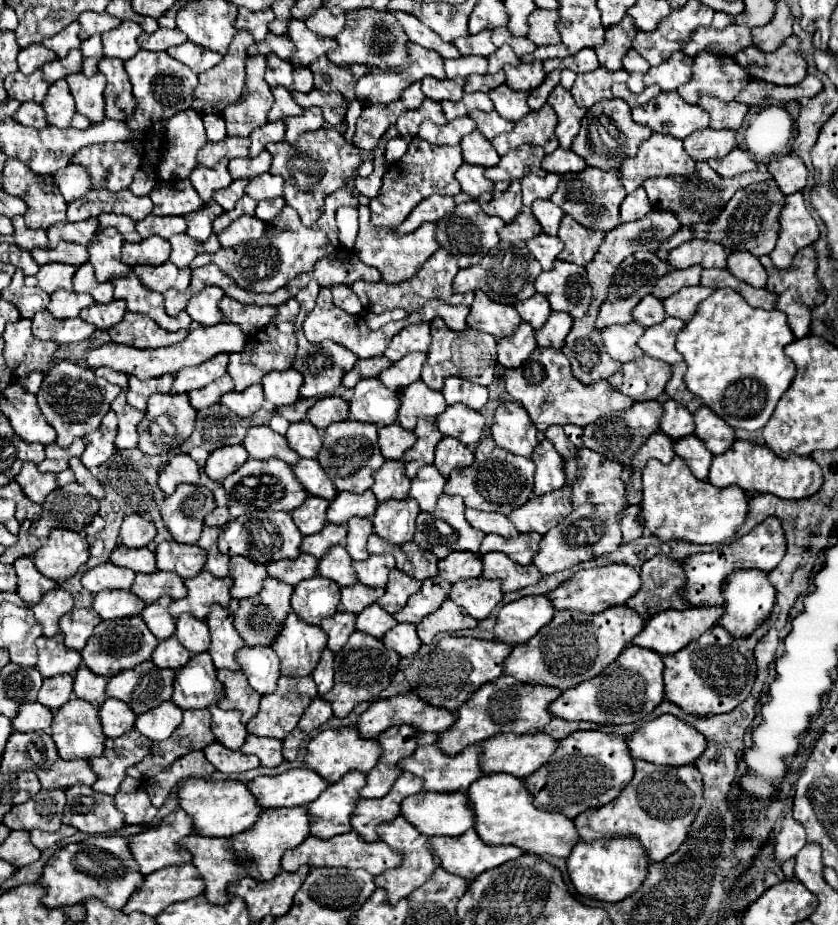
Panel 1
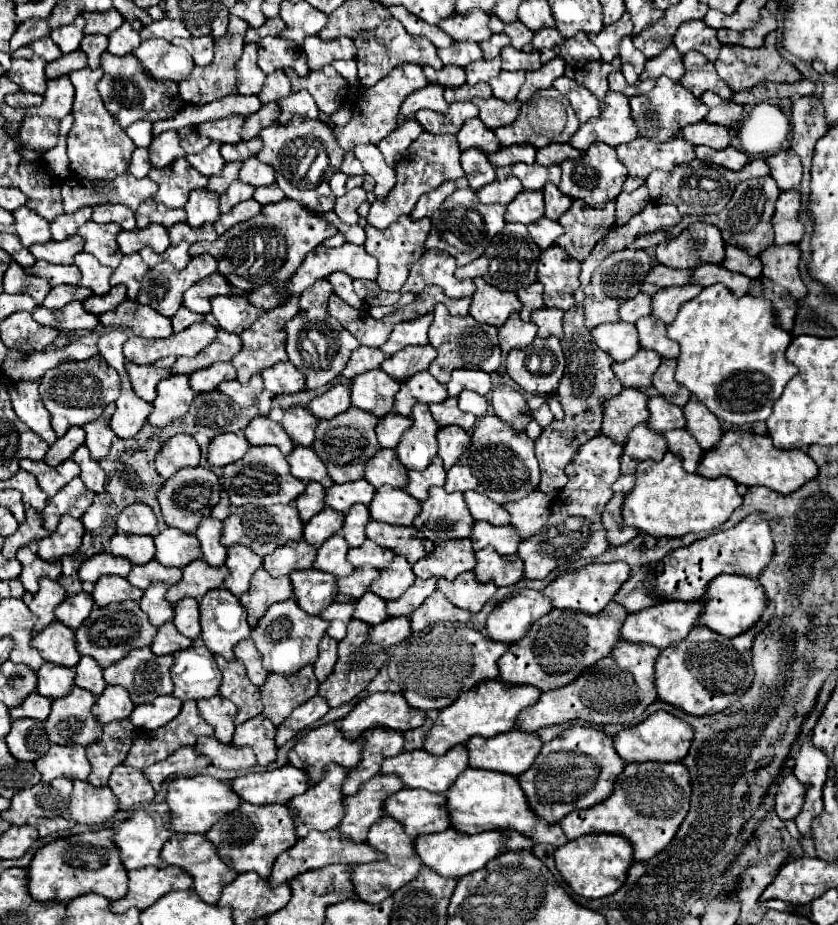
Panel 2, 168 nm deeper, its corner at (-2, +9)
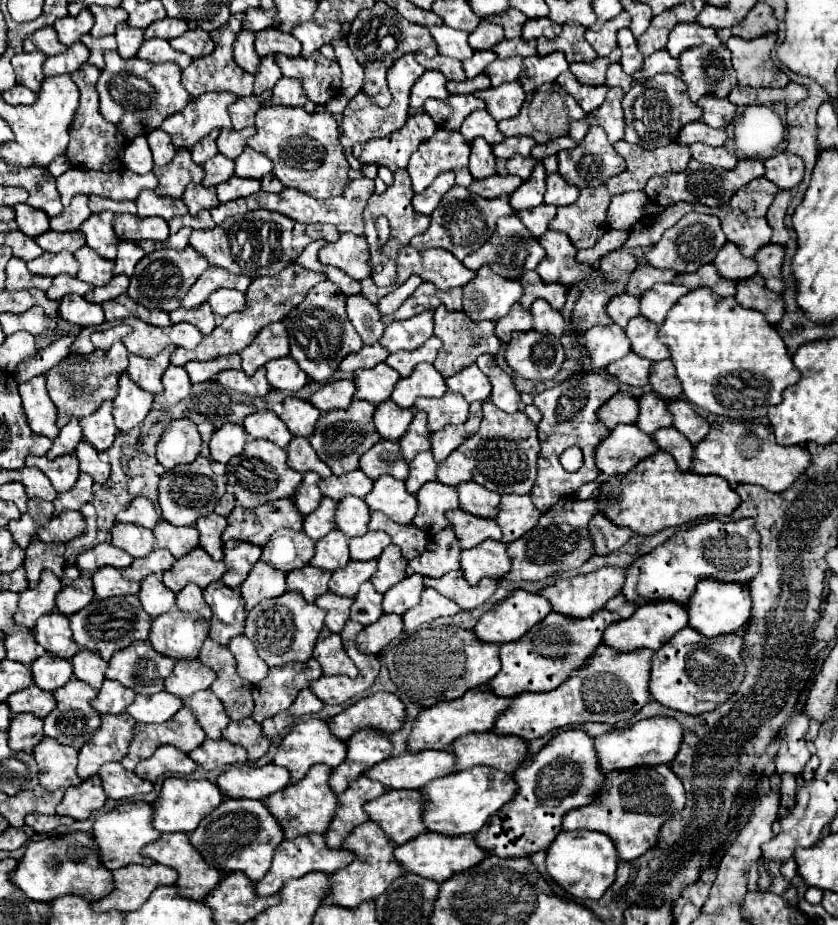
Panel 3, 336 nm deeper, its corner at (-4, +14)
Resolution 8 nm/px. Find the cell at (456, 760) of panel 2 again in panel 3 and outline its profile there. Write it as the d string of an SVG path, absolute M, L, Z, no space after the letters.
M405 751L397 757L389 757L373 765L365 775L369 775L369 779L373 781L383 783L387 789L423 789L429 781L453 773L453 765L455 765L455 753L451 751L419 751L419 753Z

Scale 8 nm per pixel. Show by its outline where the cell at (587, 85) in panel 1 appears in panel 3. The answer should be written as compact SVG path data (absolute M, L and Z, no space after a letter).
M597 57L589 63L571 63L571 71L583 85L603 85L605 83L605 71L611 65L609 57Z

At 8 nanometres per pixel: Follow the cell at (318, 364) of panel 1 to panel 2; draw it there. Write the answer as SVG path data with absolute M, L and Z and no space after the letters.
M319 280L313 286L309 286L301 298L299 298L299 312L295 318L287 322L287 356L291 364L305 374L307 388L315 390L325 384L329 384L347 364L351 352L361 346L355 336L351 336L335 318L327 314L327 302L333 294L331 284L327 280Z

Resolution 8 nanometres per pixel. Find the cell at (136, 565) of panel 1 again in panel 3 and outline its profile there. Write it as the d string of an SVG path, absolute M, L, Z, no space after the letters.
M117 523L111 529L111 543L137 559L137 557L147 557L153 551L155 537L153 537L153 531L149 531L141 525Z

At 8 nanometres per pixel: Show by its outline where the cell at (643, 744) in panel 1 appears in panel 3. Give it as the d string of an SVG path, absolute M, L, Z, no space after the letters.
M673 717L643 719L631 725L629 729L615 729L595 737L599 765L605 773L613 769L629 769L637 765L661 765L661 763L669 765L679 753L681 743L683 743L683 727Z

